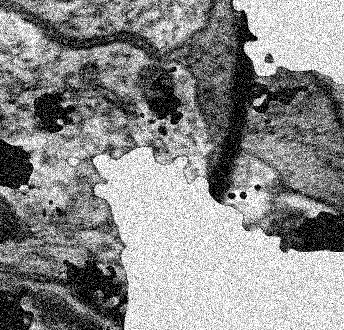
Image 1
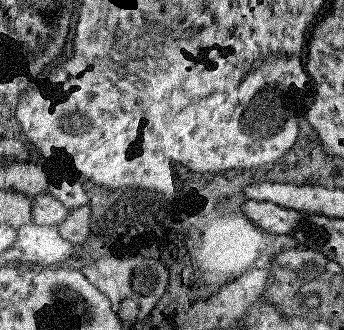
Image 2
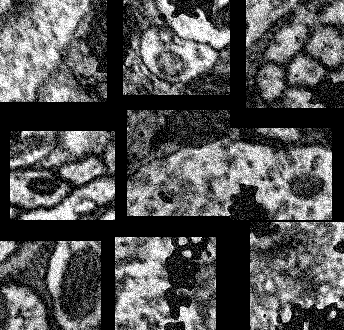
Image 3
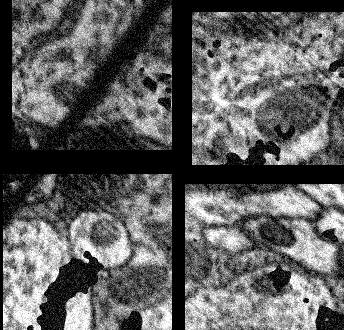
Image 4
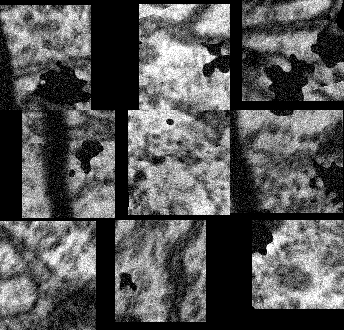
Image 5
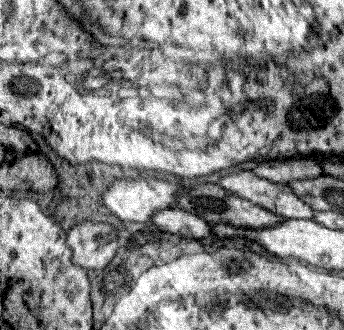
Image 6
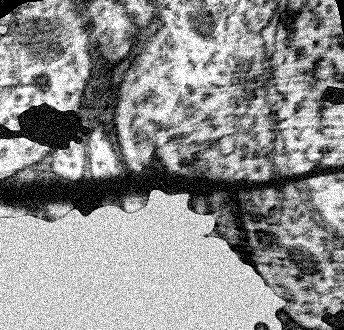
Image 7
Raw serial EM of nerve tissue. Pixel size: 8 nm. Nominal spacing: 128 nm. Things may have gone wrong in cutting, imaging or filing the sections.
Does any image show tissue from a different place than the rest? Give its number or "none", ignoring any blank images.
none

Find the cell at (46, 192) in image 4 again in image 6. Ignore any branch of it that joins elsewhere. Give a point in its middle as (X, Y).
(29, 172)

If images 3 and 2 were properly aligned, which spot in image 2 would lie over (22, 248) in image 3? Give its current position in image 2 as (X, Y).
(325, 169)

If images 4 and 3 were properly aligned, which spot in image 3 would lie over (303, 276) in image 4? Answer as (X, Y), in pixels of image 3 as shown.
(27, 161)

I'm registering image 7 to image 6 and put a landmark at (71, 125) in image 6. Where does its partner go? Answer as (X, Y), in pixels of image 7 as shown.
(159, 102)

